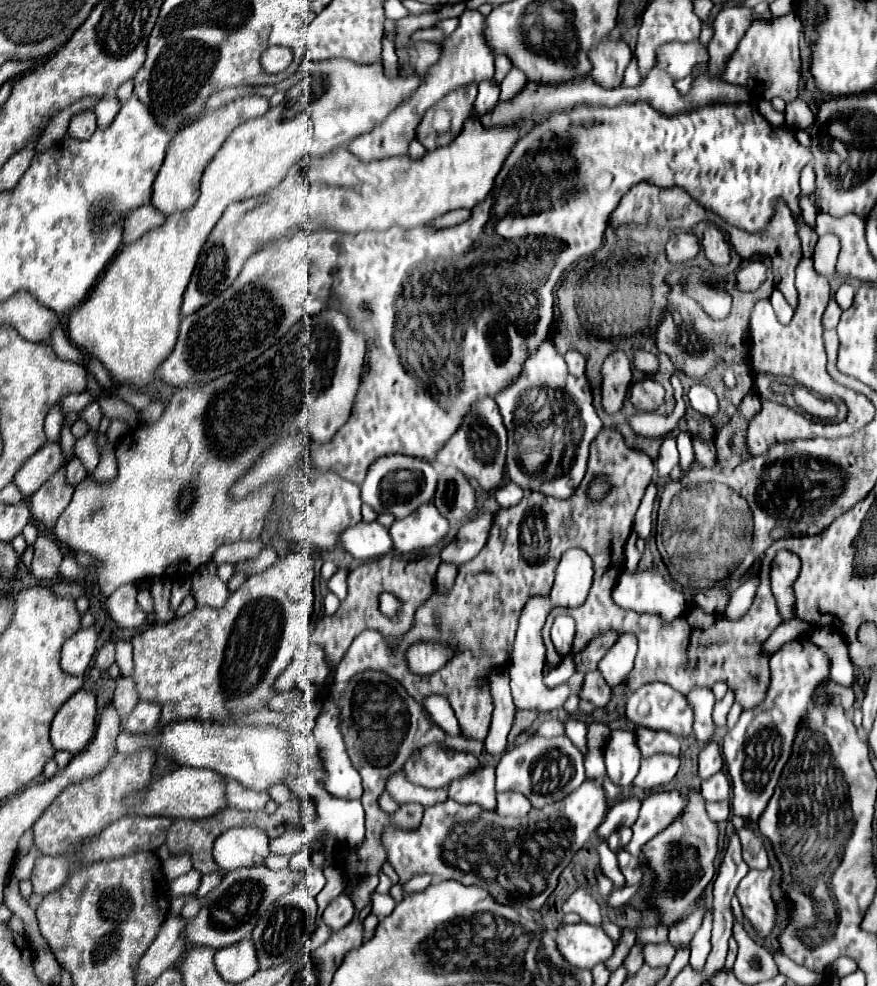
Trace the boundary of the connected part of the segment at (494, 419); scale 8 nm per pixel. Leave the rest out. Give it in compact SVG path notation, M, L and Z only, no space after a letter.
M483 397L463 417L457 433L453 433L453 437L439 449L437 463L459 469L461 473L465 473L465 477L477 479L481 489L491 491L499 487L499 483L503 481L505 451L507 451L507 431L505 431L499 407L491 397Z

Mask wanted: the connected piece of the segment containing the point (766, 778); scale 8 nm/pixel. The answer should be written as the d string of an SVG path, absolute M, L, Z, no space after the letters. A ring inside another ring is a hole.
M809 637L793 639L779 647L769 657L769 689L765 701L753 709L745 709L735 725L723 739L723 755L727 773L733 783L733 813L755 823L767 807L783 765L791 755L793 737L801 723L813 691L831 679L831 659L827 651L815 645Z

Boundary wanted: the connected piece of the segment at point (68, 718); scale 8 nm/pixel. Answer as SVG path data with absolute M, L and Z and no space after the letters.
M79 689L57 711L51 723L51 743L59 751L79 753L93 737L93 725L97 717L95 693Z

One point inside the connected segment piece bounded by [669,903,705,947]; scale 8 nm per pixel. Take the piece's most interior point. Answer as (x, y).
(681, 932)

